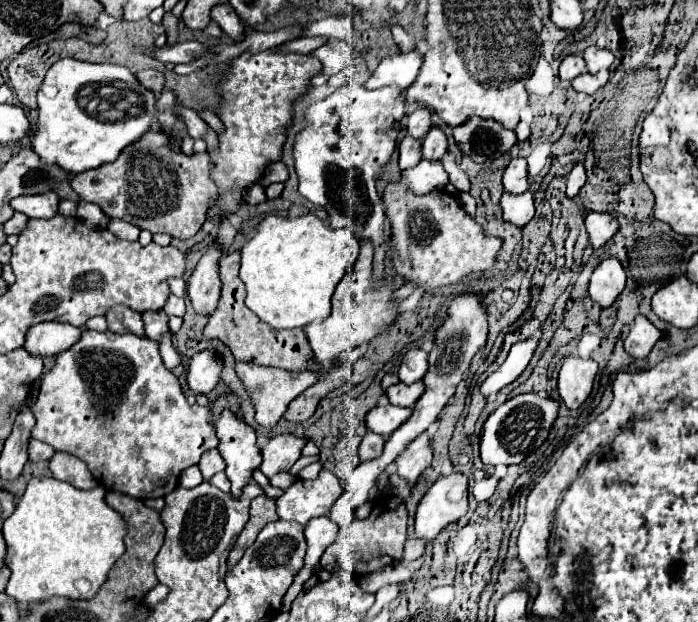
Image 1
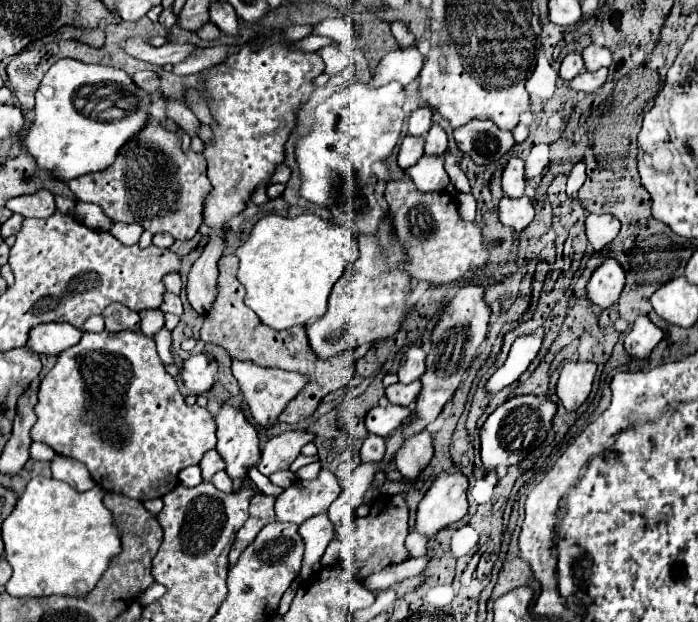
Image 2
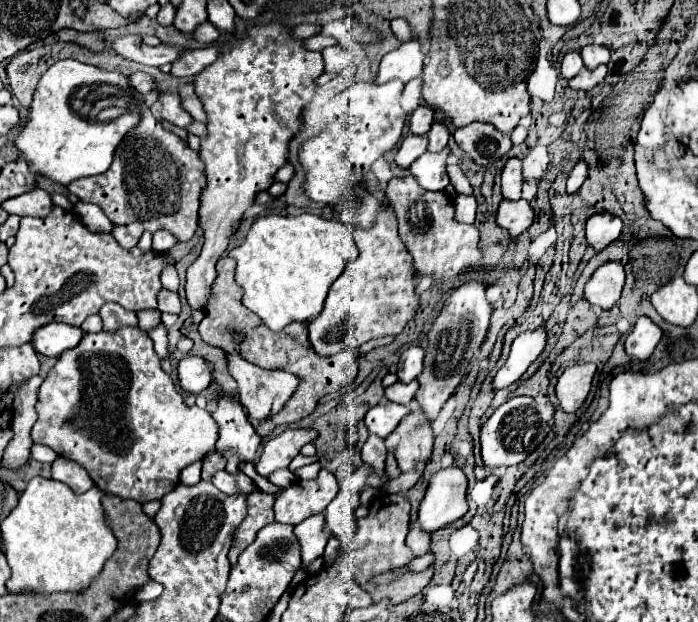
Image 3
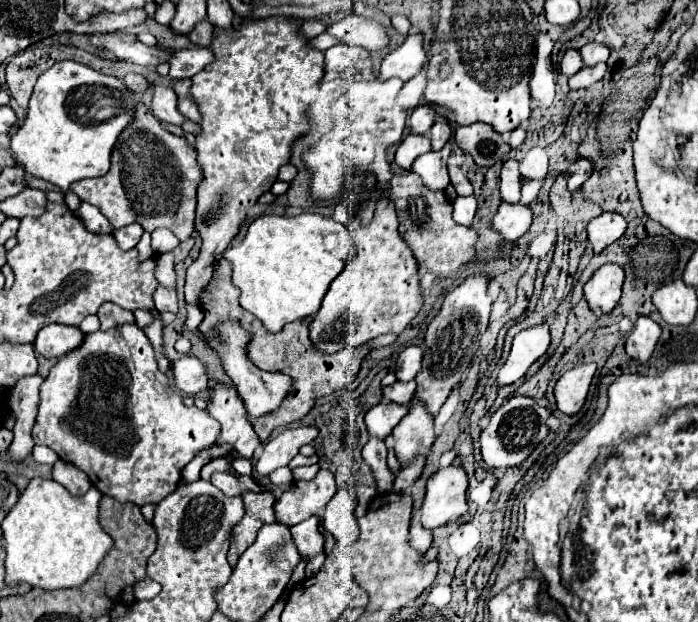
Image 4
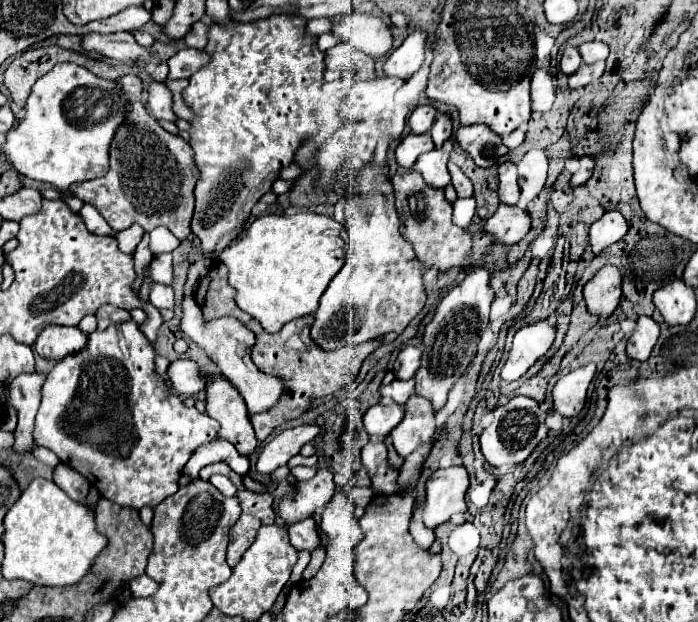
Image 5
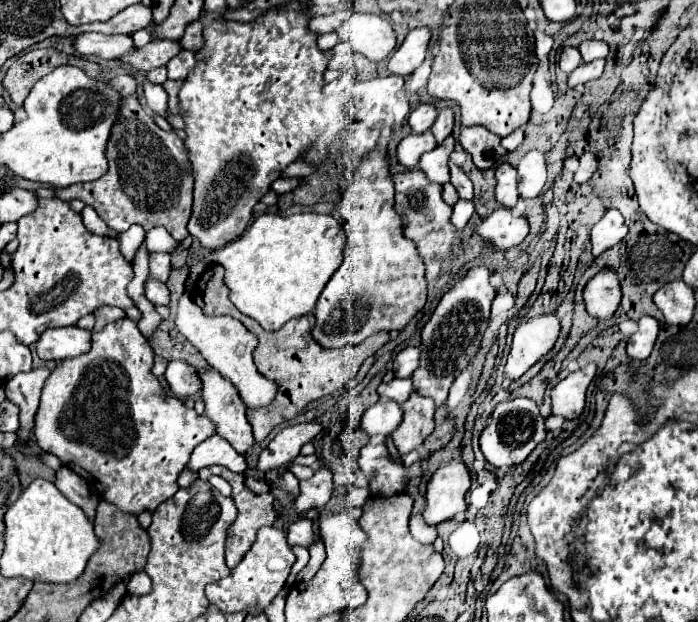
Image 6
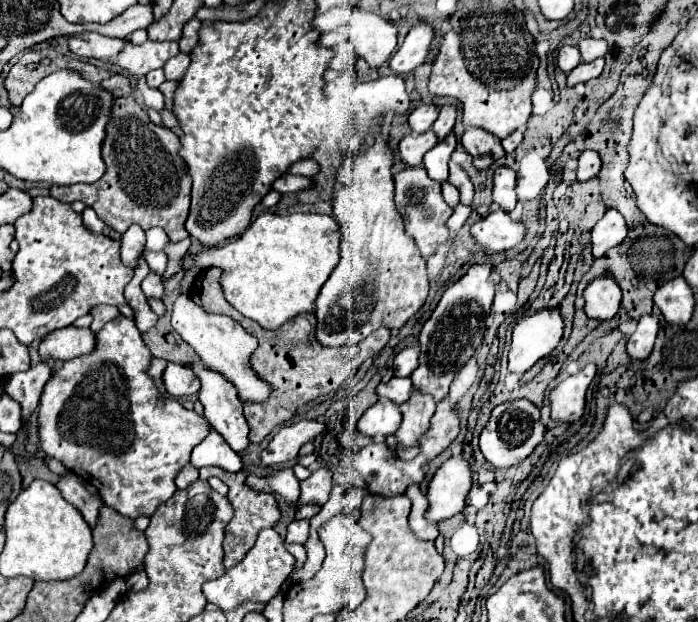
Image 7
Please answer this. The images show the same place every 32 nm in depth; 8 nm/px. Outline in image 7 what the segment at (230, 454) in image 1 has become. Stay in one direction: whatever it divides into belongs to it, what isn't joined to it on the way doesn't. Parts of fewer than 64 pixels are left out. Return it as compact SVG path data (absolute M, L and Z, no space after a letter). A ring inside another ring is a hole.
M186 364L202 382L200 392L198 392L198 400L204 406L204 416L206 420L220 432L220 436L228 442L228 446L236 452L244 450L250 442L248 442L248 424L246 418L242 414L242 402L238 398L236 388L230 384L230 380L226 380L224 376L220 376L220 372L212 372L210 368L202 366L202 364Z

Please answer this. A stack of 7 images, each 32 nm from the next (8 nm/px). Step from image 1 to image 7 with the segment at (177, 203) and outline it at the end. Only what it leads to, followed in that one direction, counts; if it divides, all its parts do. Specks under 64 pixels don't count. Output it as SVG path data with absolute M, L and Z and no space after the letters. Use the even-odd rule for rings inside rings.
M122 96L112 104L112 120L108 120L102 156L106 162L104 176L94 184L50 186L50 196L60 202L84 202L94 208L100 220L116 232L124 234L128 226L138 224L142 230L152 226L164 228L170 242L188 238L184 222L190 208L192 180L184 170L184 162L178 156L180 140L168 128L150 122L144 108L132 98Z

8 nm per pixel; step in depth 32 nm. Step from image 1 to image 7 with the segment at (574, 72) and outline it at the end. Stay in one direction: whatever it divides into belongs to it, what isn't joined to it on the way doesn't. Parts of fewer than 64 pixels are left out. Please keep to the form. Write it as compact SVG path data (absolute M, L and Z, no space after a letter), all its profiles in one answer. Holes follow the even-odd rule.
M562 46L558 50L558 68L564 72L570 72L580 64L580 52L576 46Z

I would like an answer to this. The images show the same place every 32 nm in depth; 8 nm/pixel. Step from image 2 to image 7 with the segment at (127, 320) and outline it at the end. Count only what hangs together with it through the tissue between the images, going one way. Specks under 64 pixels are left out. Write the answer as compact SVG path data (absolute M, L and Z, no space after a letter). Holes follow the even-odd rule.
M96 304L96 308L92 308L90 316L92 316L92 330L98 332L108 320L114 320L118 316L118 308L116 306L104 306L104 304Z

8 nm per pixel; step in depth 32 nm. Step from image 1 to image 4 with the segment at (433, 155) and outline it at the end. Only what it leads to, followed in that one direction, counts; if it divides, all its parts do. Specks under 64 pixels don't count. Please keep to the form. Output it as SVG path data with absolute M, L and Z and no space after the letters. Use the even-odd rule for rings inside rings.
M438 118L430 130L430 140L432 140L432 150L440 150L452 136L450 122L446 118Z

